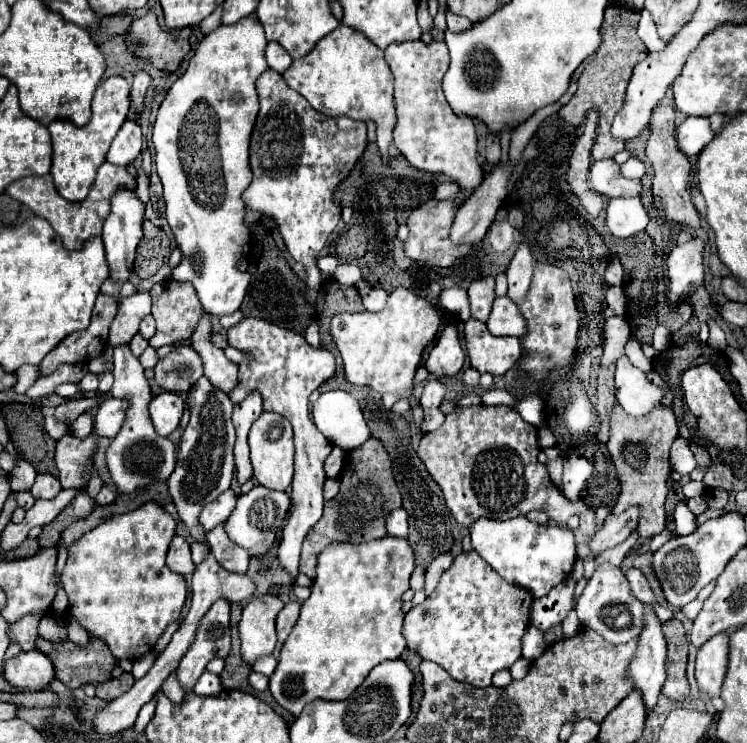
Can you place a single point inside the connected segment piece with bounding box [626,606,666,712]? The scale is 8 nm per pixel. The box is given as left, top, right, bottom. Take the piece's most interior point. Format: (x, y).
(647, 670)

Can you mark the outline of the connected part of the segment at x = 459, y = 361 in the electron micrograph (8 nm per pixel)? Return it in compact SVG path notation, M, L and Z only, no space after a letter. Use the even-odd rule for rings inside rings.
M446 326L440 334L440 338L436 340L434 348L430 350L430 356L426 360L426 368L428 372L442 380L442 378L450 378L456 376L460 372L464 364L464 352L460 346L460 338L458 338L458 330L454 326Z

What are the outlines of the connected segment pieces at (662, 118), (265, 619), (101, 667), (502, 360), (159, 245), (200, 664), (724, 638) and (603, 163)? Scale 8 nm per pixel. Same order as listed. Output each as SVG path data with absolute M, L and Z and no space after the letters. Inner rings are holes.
M659 105L654 108L650 118L649 139L646 145L646 156L654 166L654 180L652 180L652 192L656 198L660 198L664 218L676 224L690 226L692 230L700 228L700 214L690 202L690 194L686 190L686 178L690 174L690 160L680 154L680 148L676 146L676 124L674 124L676 112L672 106Z
M272 594L256 596L242 610L238 632L242 640L242 658L250 666L266 654L274 652L276 646L276 616L284 608L282 600Z
M92 638L86 646L76 646L74 642L64 642L64 644L52 644L48 640L38 640L36 648L42 654L48 654L48 658L54 664L56 678L66 684L70 690L76 690L84 684L102 684L112 678L112 670L116 666L116 658L110 654L108 646L102 640Z
M470 318L464 324L464 340L470 366L478 372L504 376L522 356L520 340L514 336L492 336L484 322Z
M144 220L144 236L140 238L140 244L136 248L136 262L134 262L134 272L140 278L150 278L152 274L156 274L160 270L160 266L164 264L166 252L170 254L172 242L168 238L168 234L154 226L152 222Z
M218 600L202 618L196 632L196 640L178 666L178 680L186 692L192 692L192 684L206 670L206 664L214 656L228 656L230 652L230 604Z
M728 634L712 636L696 656L696 680L704 694L720 694L728 670Z
M612 158L594 162L590 168L590 180L594 190L606 198L640 196L642 192L642 182L624 178L620 174L620 166Z

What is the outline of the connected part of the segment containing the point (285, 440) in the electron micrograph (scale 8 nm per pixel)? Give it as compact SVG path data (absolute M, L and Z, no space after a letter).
M262 412L260 418L252 424L250 434L250 460L254 466L254 476L258 484L270 488L270 490L286 490L294 475L294 440L292 440L292 426L290 422L274 412Z

